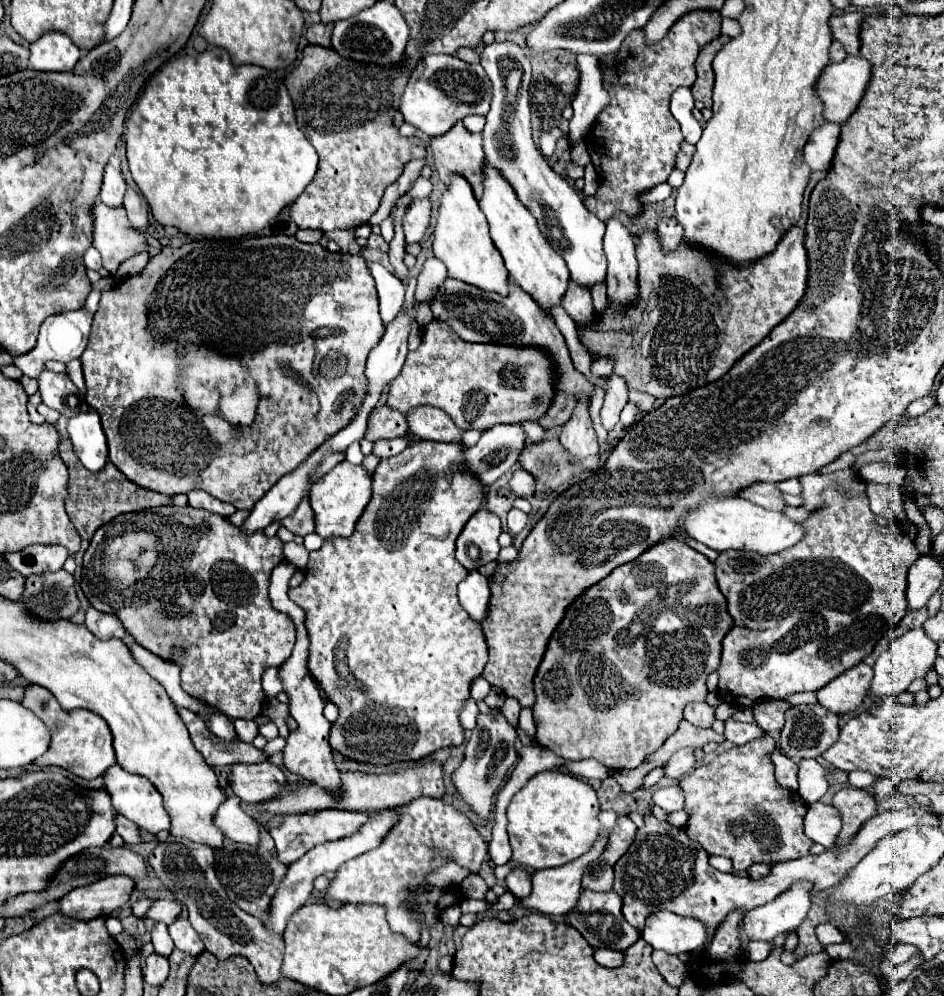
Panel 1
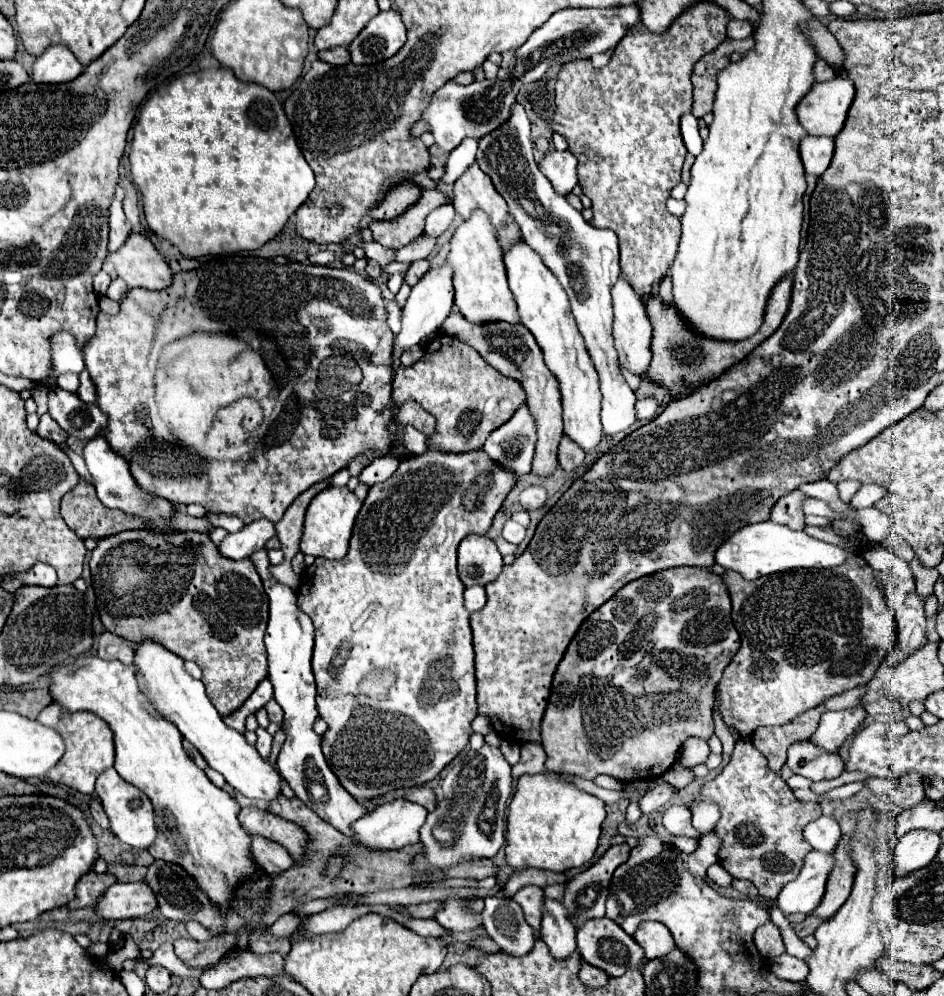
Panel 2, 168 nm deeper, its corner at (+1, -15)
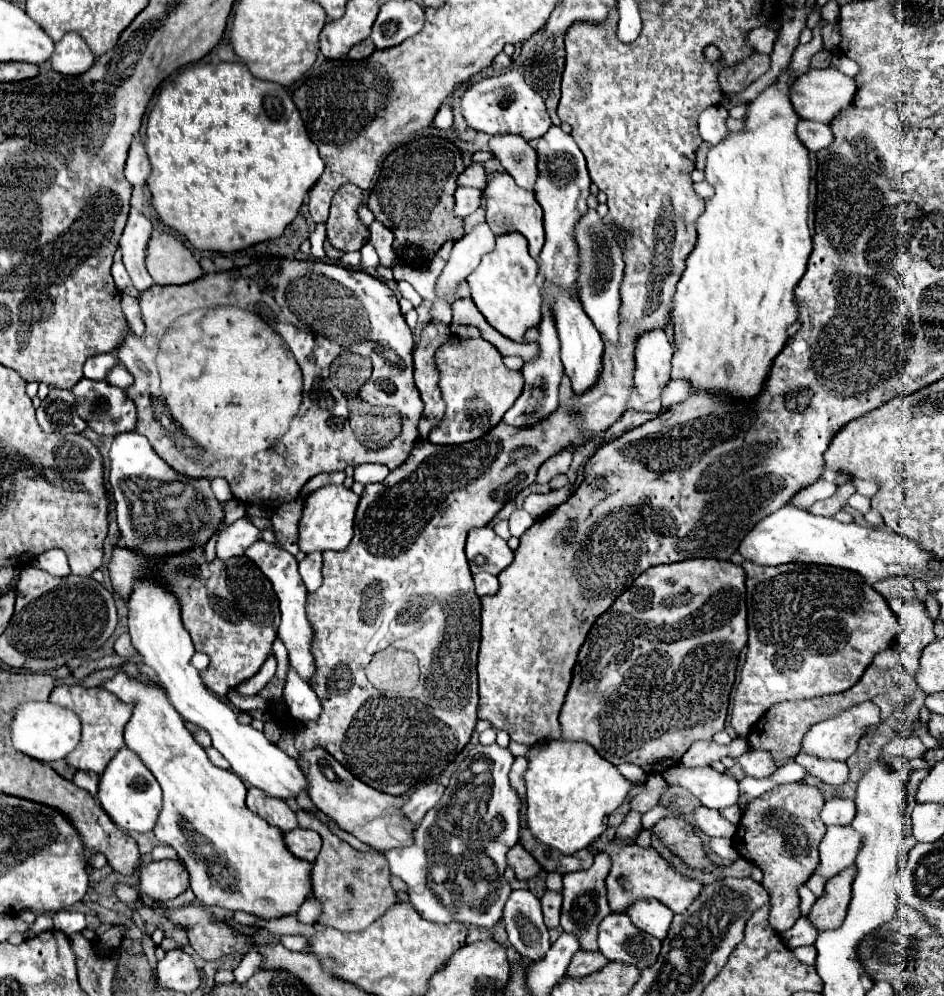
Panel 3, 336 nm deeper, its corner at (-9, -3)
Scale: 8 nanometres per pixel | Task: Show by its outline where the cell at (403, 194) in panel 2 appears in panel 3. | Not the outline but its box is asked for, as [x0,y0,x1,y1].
[368,136,464,264]

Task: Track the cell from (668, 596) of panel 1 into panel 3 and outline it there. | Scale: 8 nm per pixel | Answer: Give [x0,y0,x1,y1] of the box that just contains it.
[560,558,748,772]

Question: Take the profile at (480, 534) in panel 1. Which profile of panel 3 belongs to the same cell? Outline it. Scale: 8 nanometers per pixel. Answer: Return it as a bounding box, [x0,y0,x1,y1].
[466,526,514,576]

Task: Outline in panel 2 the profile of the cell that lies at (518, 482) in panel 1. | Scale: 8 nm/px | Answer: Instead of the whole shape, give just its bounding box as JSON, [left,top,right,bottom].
[520,486,546,512]

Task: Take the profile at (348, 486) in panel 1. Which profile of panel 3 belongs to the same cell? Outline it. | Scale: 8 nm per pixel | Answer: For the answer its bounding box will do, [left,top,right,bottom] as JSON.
[298,486,360,554]

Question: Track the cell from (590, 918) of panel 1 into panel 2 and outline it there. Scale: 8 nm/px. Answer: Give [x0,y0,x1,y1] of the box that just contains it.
[576,916,644,976]

